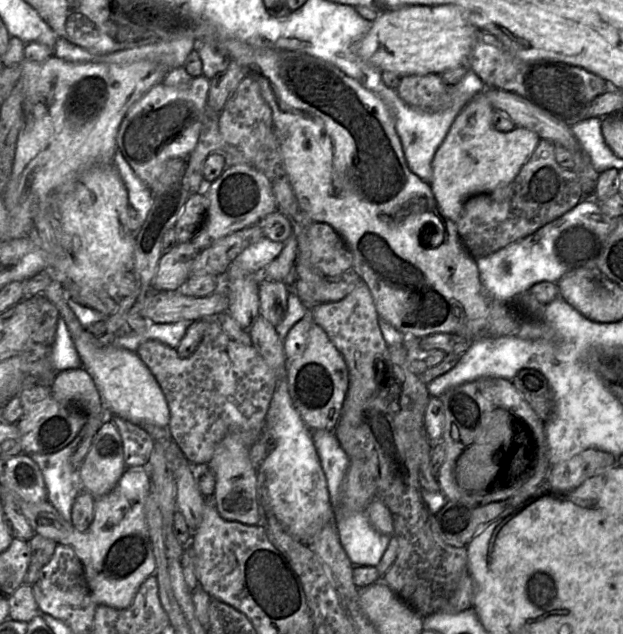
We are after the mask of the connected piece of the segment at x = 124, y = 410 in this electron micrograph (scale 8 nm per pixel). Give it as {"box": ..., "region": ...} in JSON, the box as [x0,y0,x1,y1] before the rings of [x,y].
{"box":[43,279,170,428],"region":[[[52,279],[43,291],[43,295],[55,304],[60,317],[66,322],[83,367],[93,379],[106,410],[111,415],[135,425],[148,423],[160,428],[167,428],[170,421],[168,404],[155,377],[139,356],[135,352],[119,346],[100,346],[97,339],[79,324],[69,307],[70,297],[58,280]]]}

